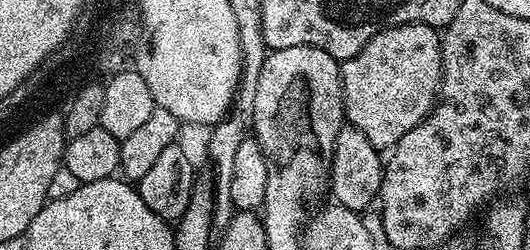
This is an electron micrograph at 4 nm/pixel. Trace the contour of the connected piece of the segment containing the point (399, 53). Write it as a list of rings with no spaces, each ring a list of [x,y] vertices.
[[[399,24],[393,28],[382,30],[378,34],[374,34],[374,38],[370,38],[370,42],[366,42],[366,46],[362,46],[362,50],[358,50],[358,54],[354,54],[354,58],[343,61],[340,64],[340,85],[344,91],[344,114],[347,123],[351,127],[362,130],[362,134],[366,134],[366,138],[370,138],[370,142],[378,150],[391,150],[402,138],[402,134],[410,134],[410,130],[414,130],[414,126],[418,126],[428,113],[432,111],[439,95],[440,95],[440,79],[442,71],[440,66],[440,40],[441,33],[430,27],[429,24]]]

